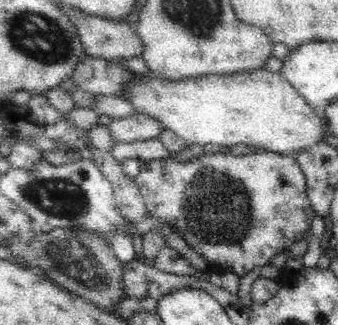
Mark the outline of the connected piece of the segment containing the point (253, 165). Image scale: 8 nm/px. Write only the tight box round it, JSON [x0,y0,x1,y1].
[133,149,315,278]

